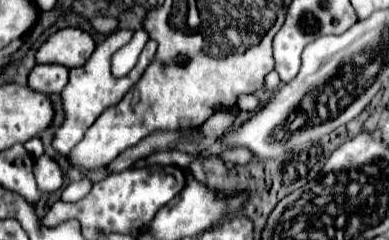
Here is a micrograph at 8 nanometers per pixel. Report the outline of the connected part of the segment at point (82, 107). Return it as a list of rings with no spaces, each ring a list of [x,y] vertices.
[[[114,30],[102,44],[96,46],[96,50],[92,52],[90,60],[84,64],[84,66],[78,66],[78,68],[72,68],[70,70],[70,80],[66,84],[66,88],[62,90],[62,108],[64,108],[64,122],[62,126],[54,132],[52,136],[52,148],[58,152],[58,154],[68,154],[74,144],[78,144],[84,136],[84,132],[92,126],[92,122],[108,108],[108,106],[114,106],[116,102],[120,102],[124,98],[124,94],[140,80],[140,76],[144,74],[144,70],[154,62],[154,56],[156,56],[156,40],[148,40],[140,58],[138,58],[138,64],[122,78],[116,78],[112,72],[110,72],[110,58],[116,50],[120,50],[124,44],[130,42],[130,34],[132,30]]]

